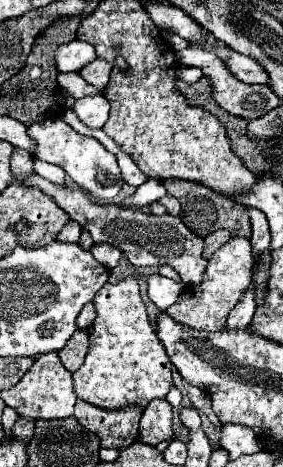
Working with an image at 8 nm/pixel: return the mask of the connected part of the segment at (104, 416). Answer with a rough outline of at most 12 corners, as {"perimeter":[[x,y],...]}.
{"perimeter":[[77,400],[73,416],[101,440],[123,450],[139,440],[143,408],[105,410]]}

